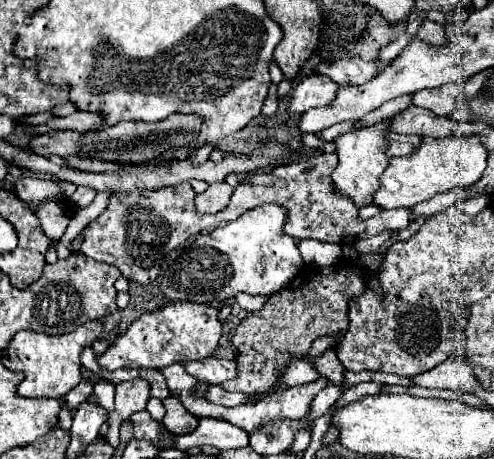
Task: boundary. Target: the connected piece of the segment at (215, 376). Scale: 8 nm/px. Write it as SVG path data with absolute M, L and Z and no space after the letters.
M207 357L203 361L185 361L183 367L199 383L211 383L211 385L221 385L223 381L233 379L237 375L235 361L217 357Z

